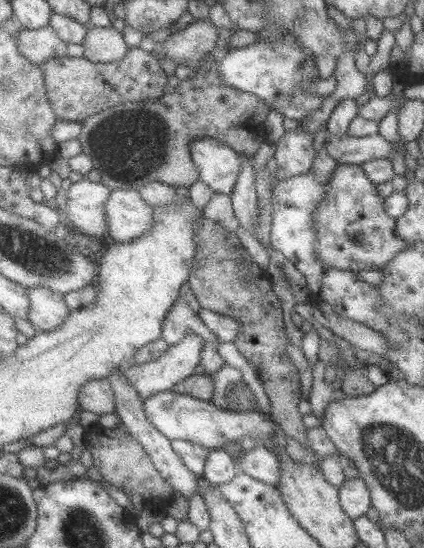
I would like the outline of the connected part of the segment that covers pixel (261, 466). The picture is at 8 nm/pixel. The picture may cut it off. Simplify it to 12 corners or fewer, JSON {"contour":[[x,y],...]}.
{"contour":[[256,445],[238,458],[238,473],[272,486],[280,459]]}

